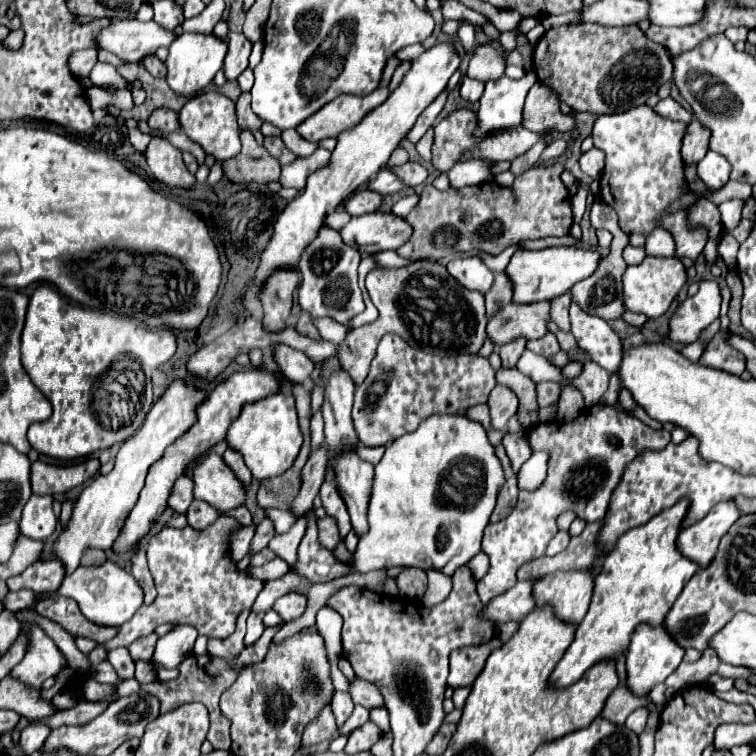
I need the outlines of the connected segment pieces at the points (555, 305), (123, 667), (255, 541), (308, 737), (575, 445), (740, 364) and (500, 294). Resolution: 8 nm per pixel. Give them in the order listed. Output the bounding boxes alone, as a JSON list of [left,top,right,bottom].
[[550,293,570,331],[108,647,134,681],[248,519,274,555],[302,705,338,747],[476,403,670,605],[700,329,744,373],[486,271,512,317]]

